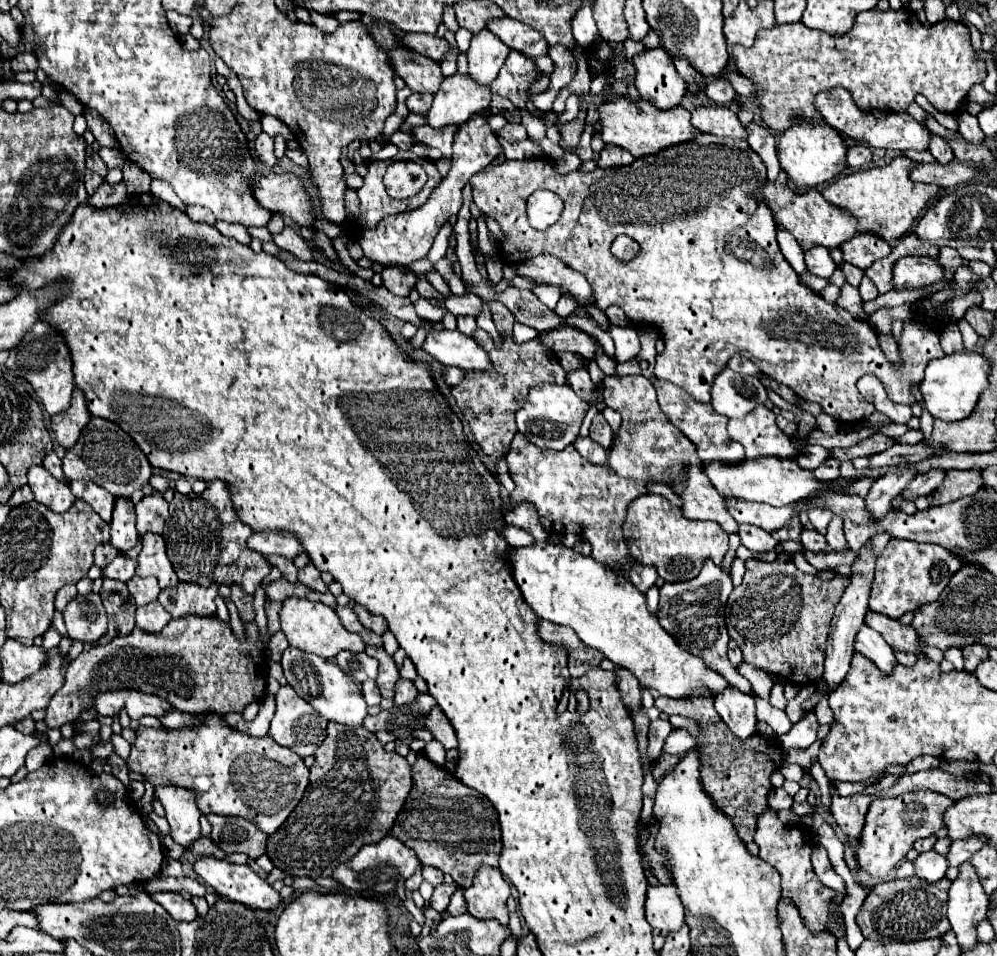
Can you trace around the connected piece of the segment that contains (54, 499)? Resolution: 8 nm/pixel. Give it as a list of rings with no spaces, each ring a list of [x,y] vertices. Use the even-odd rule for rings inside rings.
[[[33,467],[29,471],[29,487],[33,491],[35,501],[47,505],[53,513],[67,511],[75,501],[75,495],[71,493],[69,485],[51,477],[45,467]]]

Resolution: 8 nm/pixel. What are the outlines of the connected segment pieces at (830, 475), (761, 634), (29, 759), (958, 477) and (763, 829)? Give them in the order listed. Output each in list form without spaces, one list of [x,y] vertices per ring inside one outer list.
[[[827,459],[823,461],[817,469],[813,469],[815,477],[819,477],[819,481],[831,481],[839,477],[839,461],[837,459]]]
[[[757,559],[745,561],[745,577],[739,587],[733,589],[727,601],[727,631],[729,637],[739,645],[743,653],[743,661],[771,673],[783,677],[787,683],[809,685],[815,683],[823,675],[823,659],[825,659],[825,641],[829,633],[829,623],[835,613],[835,605],[843,595],[849,579],[835,577],[833,581],[821,581],[815,575],[807,575],[797,567],[785,567],[781,561],[763,563]]]
[[[43,743],[39,749],[33,749],[31,753],[27,753],[27,757],[25,757],[25,767],[27,767],[27,771],[37,771],[37,769],[41,769],[49,759],[51,759],[51,745],[47,745],[47,743]]]
[[[951,471],[943,483],[933,491],[931,505],[947,505],[961,497],[973,495],[981,487],[981,471]]]
[[[765,809],[759,817],[757,817],[757,831],[755,831],[755,843],[759,847],[759,857],[763,861],[767,861],[769,865],[773,865],[779,875],[781,875],[781,899],[787,899],[791,903],[795,903],[795,907],[799,909],[799,915],[803,917],[807,929],[811,929],[813,933],[821,933],[821,931],[833,931],[831,929],[831,905],[837,899],[837,893],[829,887],[825,887],[811,865],[811,845],[813,845],[813,837],[807,833],[807,839],[803,835],[803,829],[799,825],[791,825],[791,823],[781,823],[777,819],[777,813],[771,809]]]

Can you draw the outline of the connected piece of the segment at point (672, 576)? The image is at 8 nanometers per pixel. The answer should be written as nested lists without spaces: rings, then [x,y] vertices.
[[[653,493],[637,497],[629,505],[623,533],[631,555],[643,565],[653,565],[659,577],[667,583],[693,579],[699,575],[707,559],[711,559],[715,565],[721,565],[727,553],[727,533],[723,533],[719,525],[713,521],[689,521],[679,509],[671,507],[665,497]]]

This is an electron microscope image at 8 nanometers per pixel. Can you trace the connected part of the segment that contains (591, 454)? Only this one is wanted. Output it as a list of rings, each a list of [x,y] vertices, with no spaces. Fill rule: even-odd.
[[[577,437],[577,441],[573,443],[573,447],[575,447],[585,459],[589,459],[591,463],[603,463],[603,461],[607,459],[607,451],[605,451],[601,445],[597,445],[595,441],[591,441],[589,437]]]

